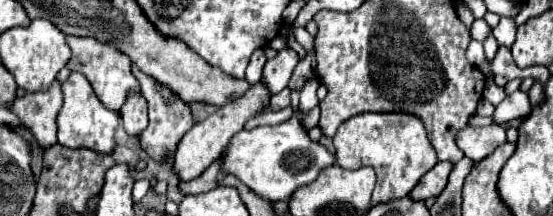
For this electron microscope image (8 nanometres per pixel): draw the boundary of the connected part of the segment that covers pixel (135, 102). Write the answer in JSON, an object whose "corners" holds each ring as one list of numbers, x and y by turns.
{"corners":[[139,91,129,93,125,105,121,107,123,125,127,133,141,133,143,131,143,119,147,119,147,101]]}

